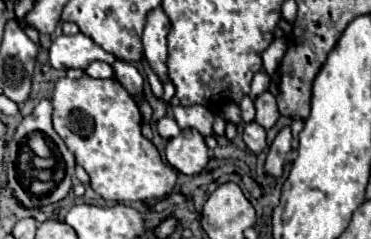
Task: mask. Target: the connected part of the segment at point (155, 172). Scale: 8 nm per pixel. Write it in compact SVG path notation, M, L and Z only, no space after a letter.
M82 76L78 80L60 78L52 94L54 130L66 142L76 162L90 176L90 186L108 202L160 200L176 184L174 170L162 162L156 146L142 136L142 116L126 88L110 78L98 80Z

